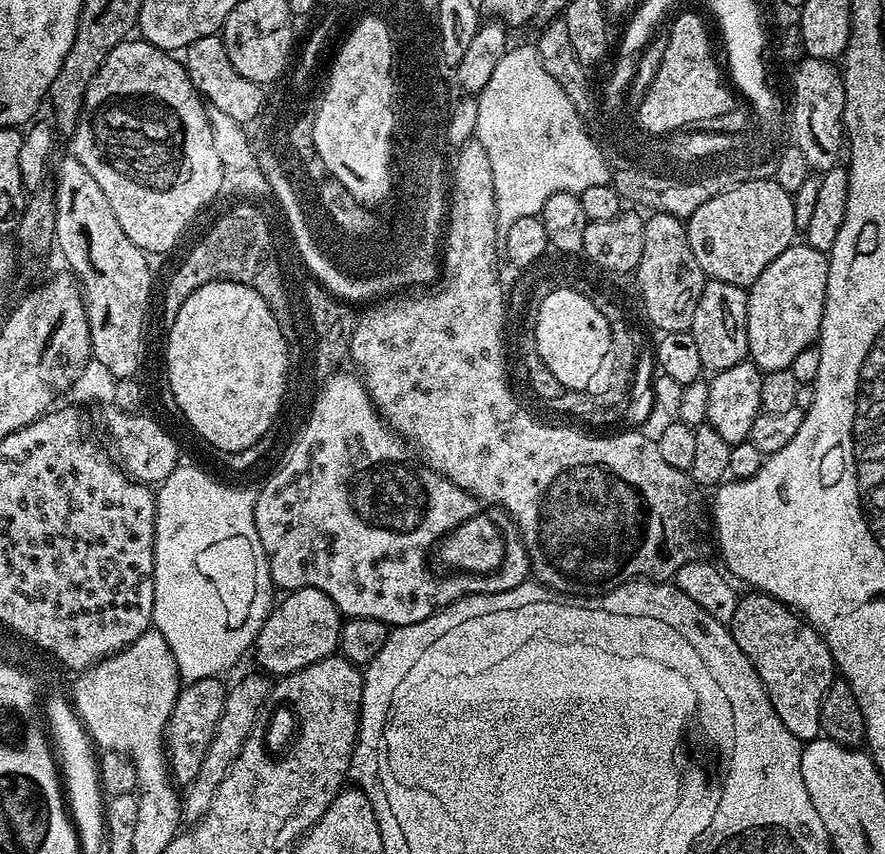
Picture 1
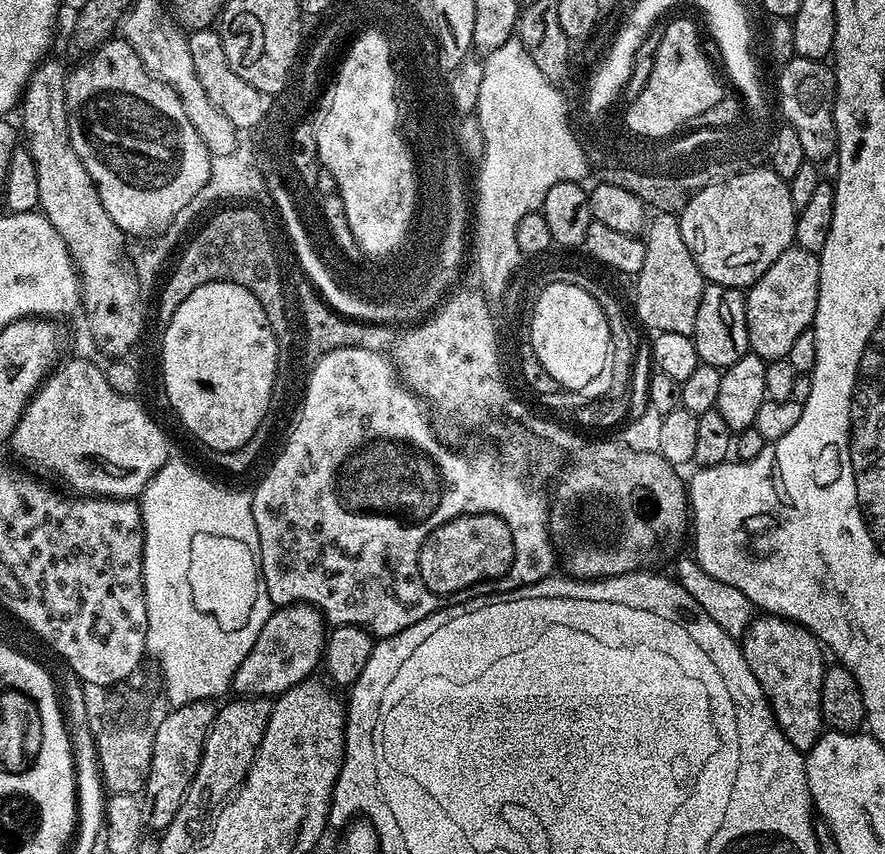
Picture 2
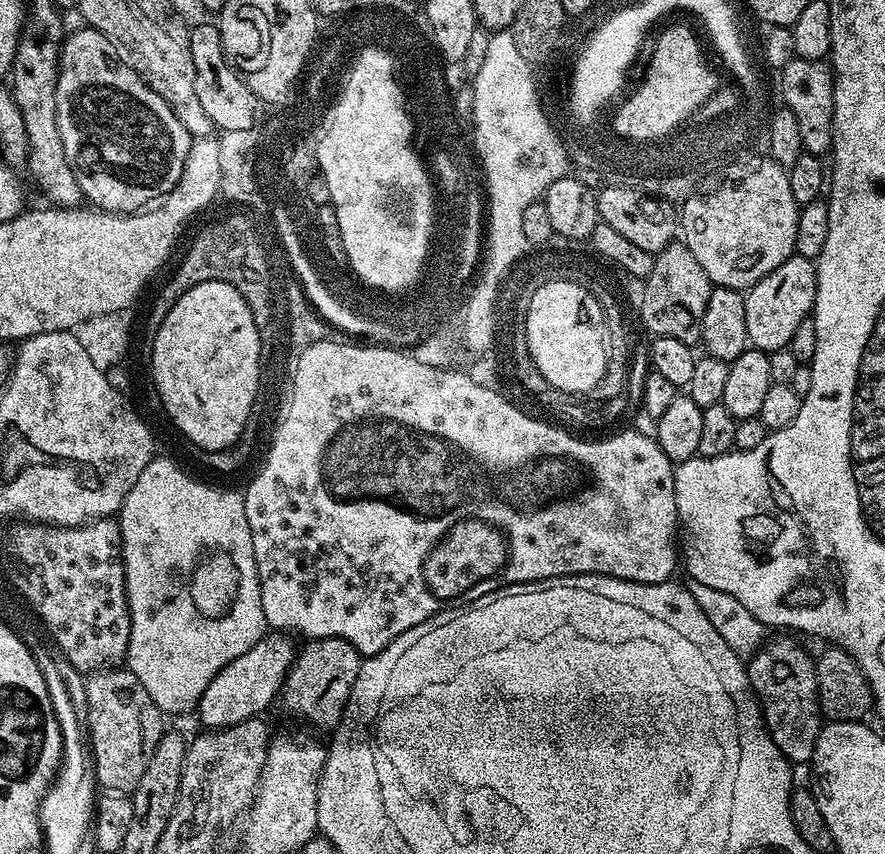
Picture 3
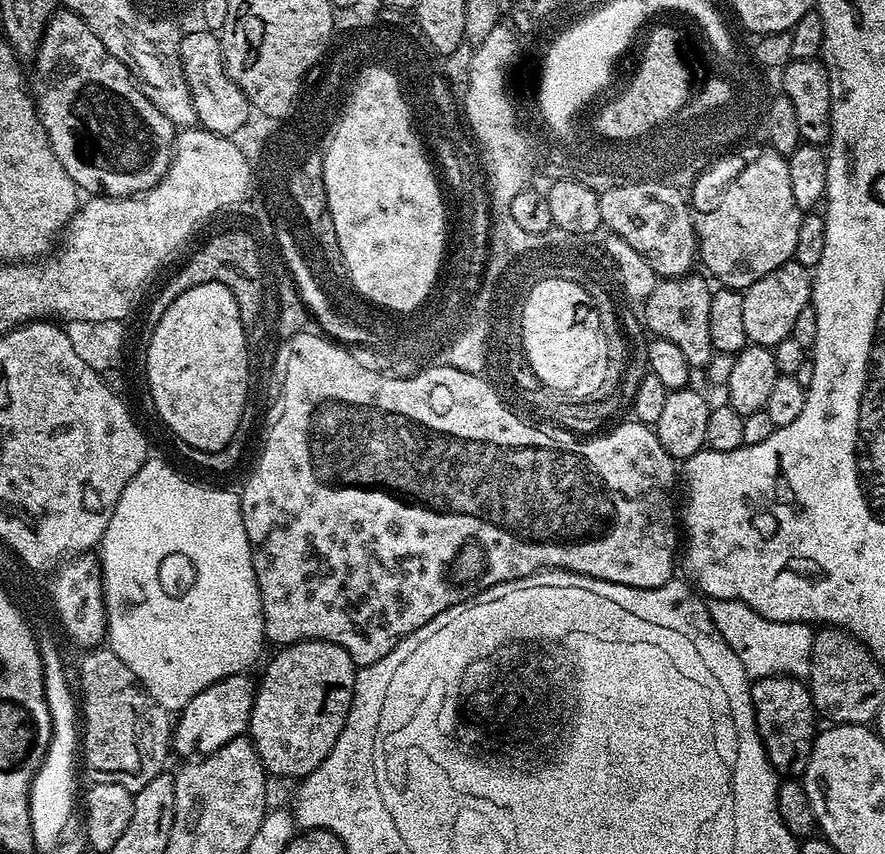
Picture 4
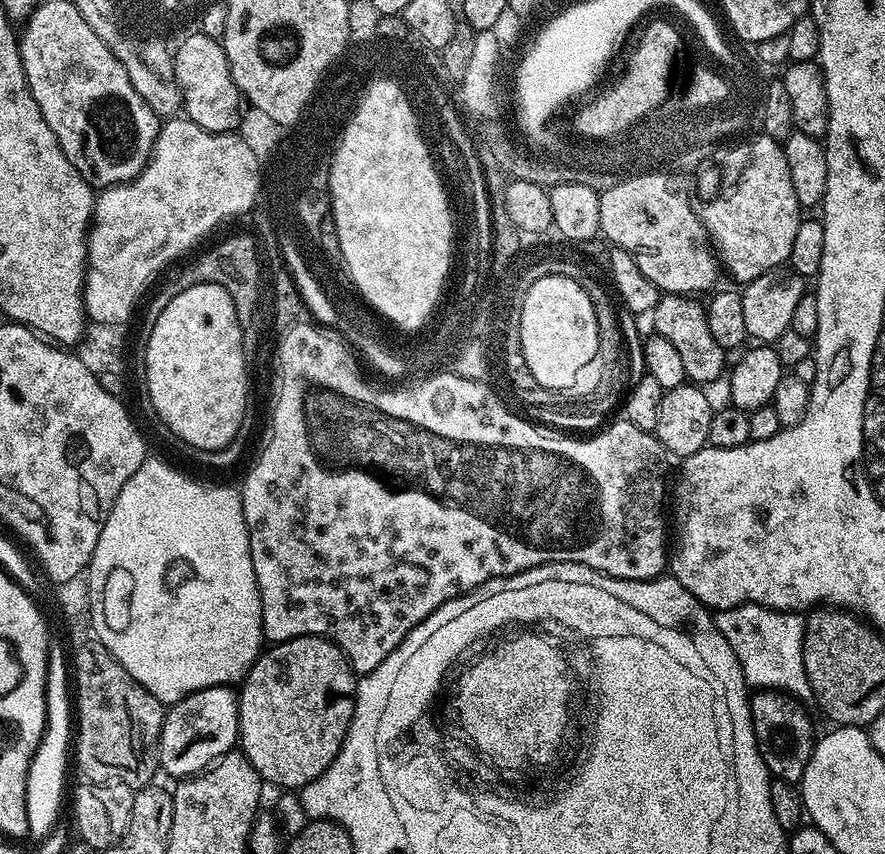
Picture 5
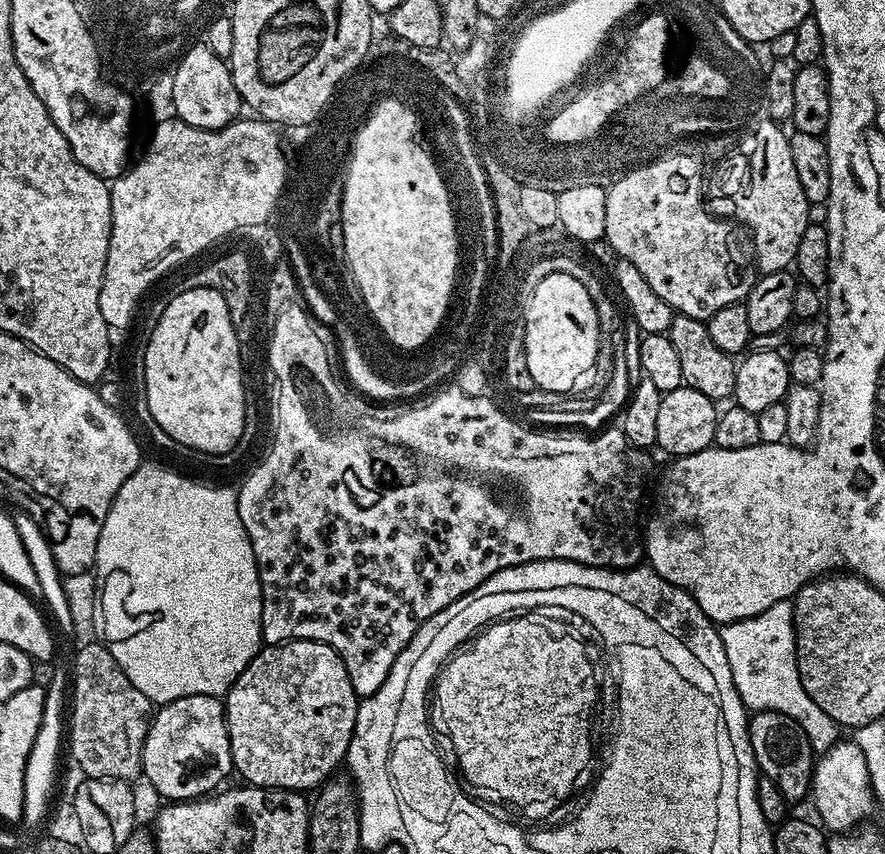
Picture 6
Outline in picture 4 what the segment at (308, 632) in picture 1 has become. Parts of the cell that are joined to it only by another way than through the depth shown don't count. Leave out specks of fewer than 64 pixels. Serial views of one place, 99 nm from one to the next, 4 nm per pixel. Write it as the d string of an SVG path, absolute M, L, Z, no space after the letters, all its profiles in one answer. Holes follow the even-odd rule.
M241 674L222 678L214 686L206 686L202 694L194 694L190 702L178 714L174 724L171 747L184 758L208 756L214 750L226 746L226 742L241 739L247 733L248 719L254 706L256 684L251 675Z

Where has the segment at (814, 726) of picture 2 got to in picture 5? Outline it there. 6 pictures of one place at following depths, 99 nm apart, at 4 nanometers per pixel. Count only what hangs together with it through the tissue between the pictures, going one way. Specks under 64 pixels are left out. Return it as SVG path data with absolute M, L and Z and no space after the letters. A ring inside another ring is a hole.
M756 690L751 693L752 729L758 750L762 754L762 762L766 762L769 773L777 780L785 780L787 784L799 785L802 774L806 770L806 762L810 762L814 735L812 736L812 720L807 716L805 705L794 696L771 690Z

